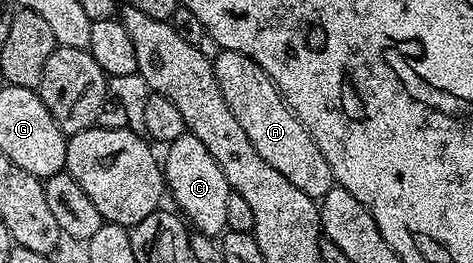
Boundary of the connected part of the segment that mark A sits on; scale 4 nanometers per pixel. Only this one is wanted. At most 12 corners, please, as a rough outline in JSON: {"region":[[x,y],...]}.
{"region":[[247,54],[212,57],[223,102],[251,146],[320,201],[323,150]]}

